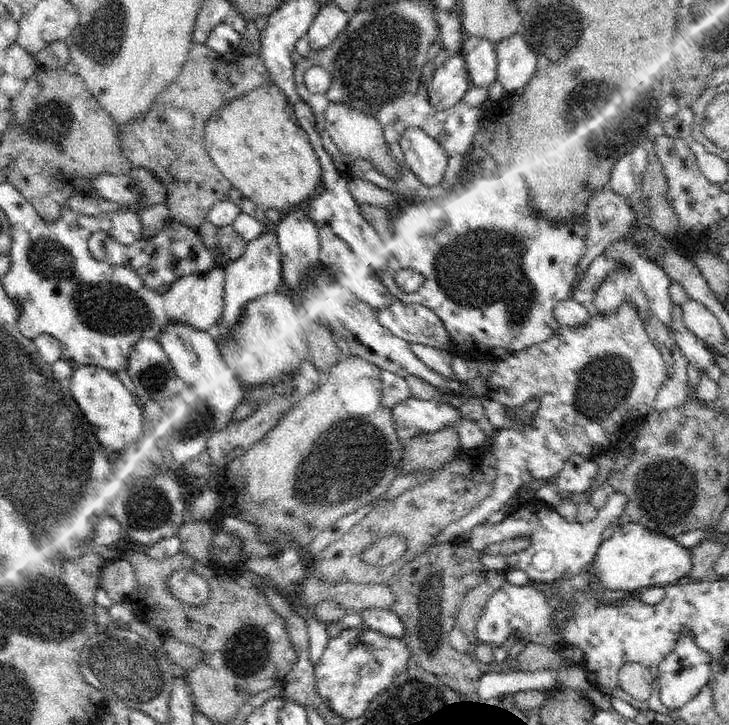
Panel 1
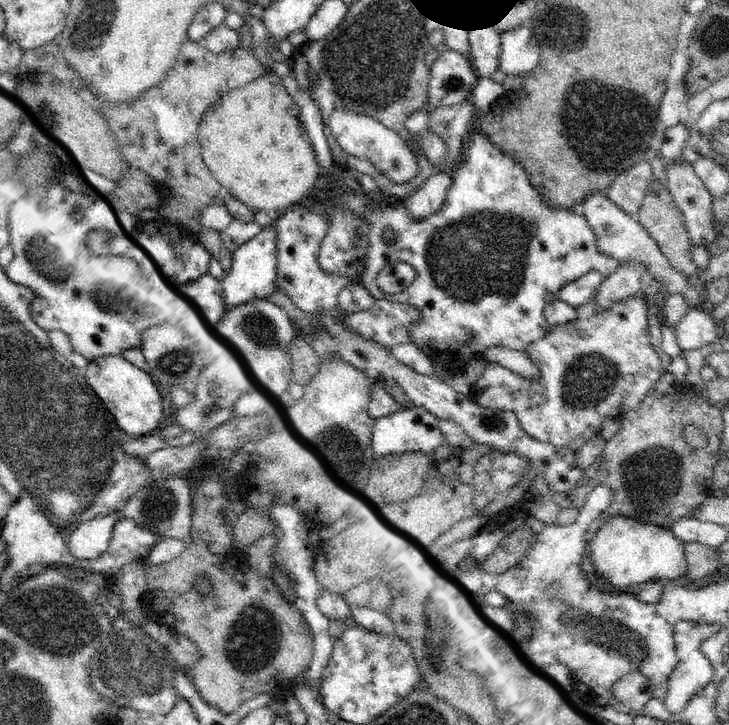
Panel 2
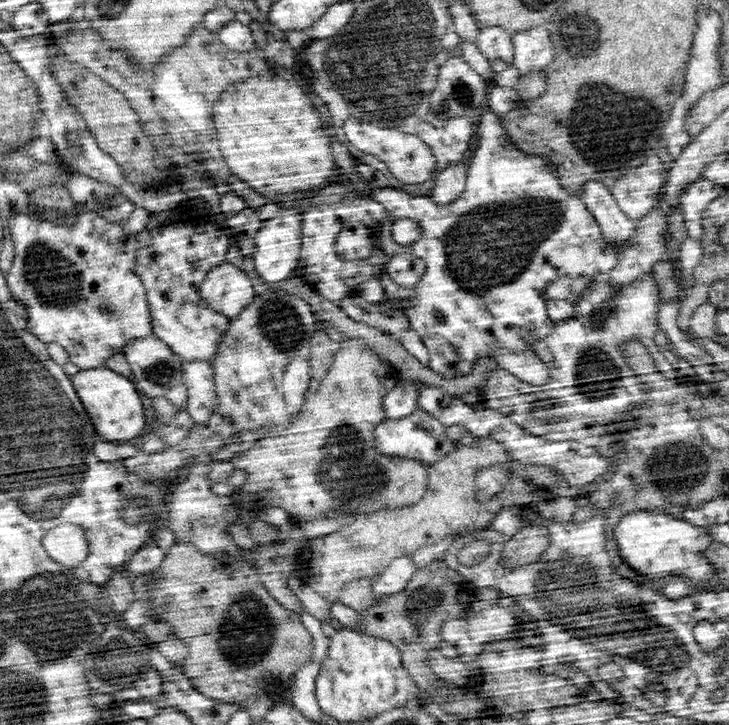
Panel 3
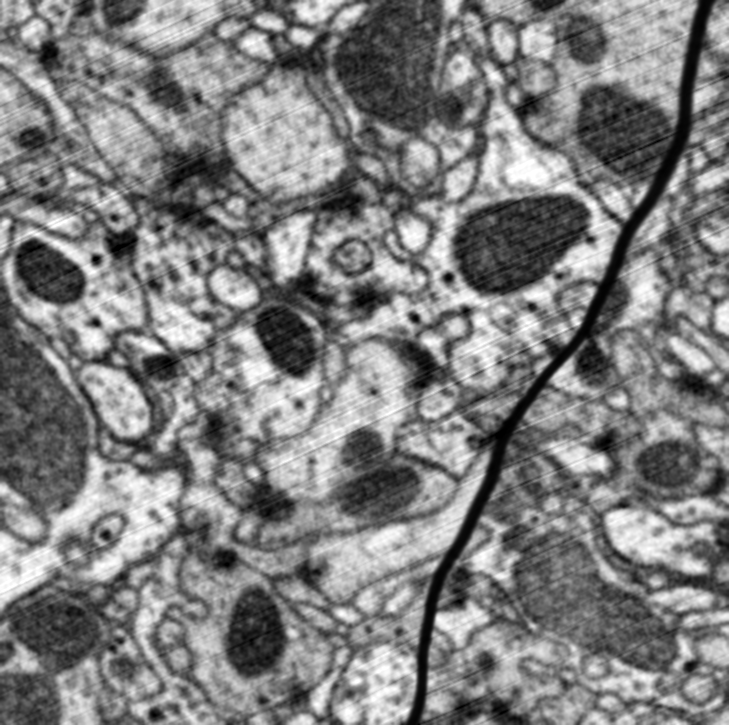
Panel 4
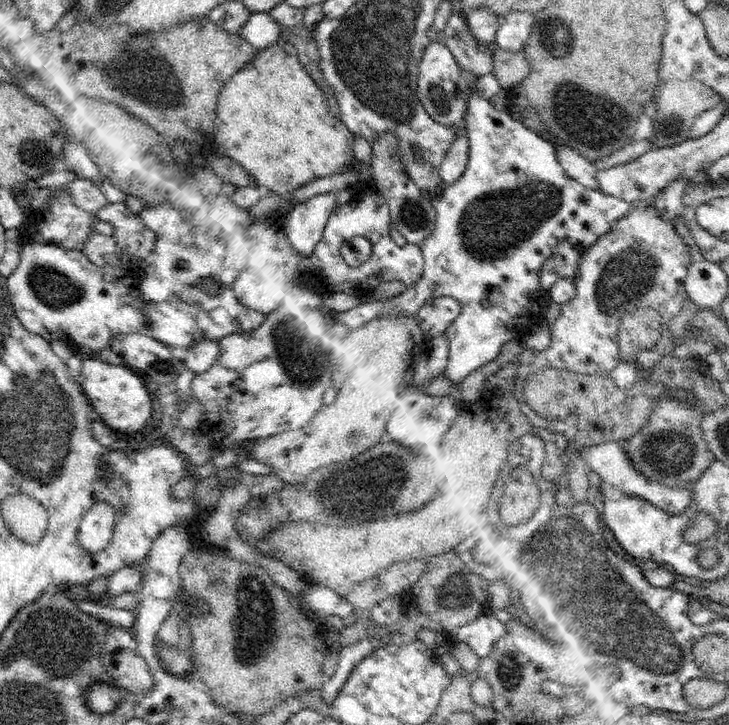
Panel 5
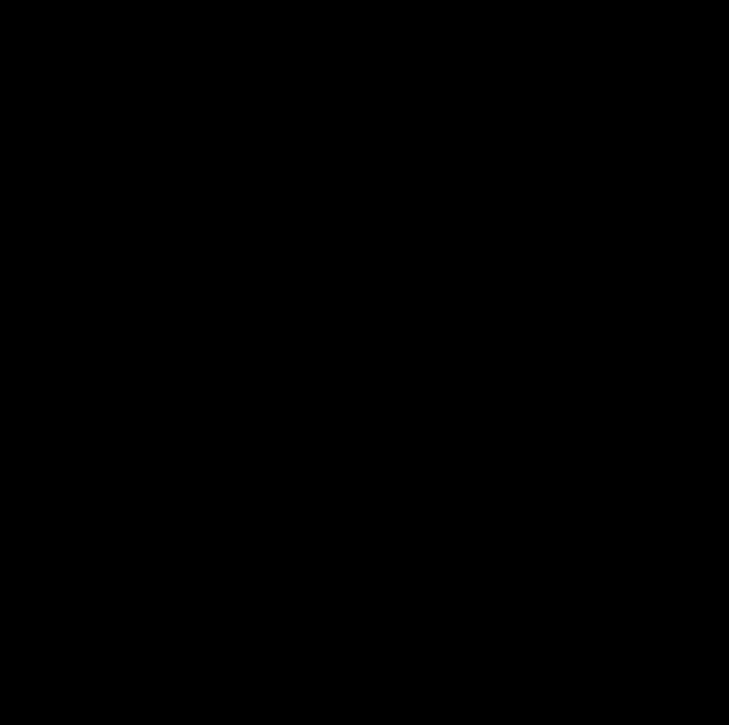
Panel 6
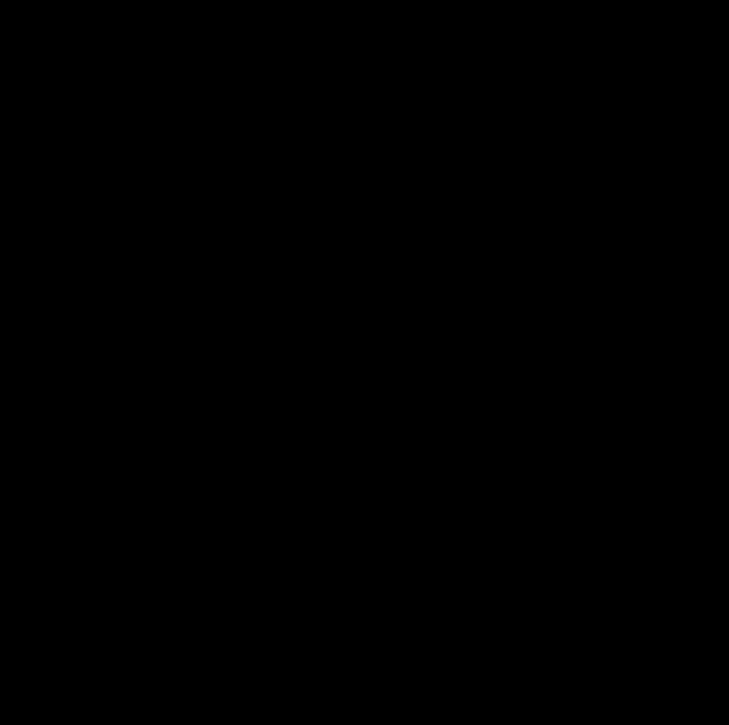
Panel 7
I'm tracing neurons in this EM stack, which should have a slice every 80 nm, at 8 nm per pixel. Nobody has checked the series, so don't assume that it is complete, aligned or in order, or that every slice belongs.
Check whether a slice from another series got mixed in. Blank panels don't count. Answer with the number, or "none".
none

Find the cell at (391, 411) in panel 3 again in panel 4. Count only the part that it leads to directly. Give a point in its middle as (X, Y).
(440, 399)

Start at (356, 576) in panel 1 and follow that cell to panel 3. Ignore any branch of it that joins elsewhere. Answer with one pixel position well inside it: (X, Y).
(329, 562)

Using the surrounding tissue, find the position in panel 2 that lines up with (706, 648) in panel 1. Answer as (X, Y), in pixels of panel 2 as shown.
(708, 652)

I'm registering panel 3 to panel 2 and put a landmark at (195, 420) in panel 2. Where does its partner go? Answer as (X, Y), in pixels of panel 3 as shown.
(178, 429)

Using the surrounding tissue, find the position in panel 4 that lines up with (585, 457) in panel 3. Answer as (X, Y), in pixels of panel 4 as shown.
(576, 452)

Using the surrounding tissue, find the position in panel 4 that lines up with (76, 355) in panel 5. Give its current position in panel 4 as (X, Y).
(73, 354)

